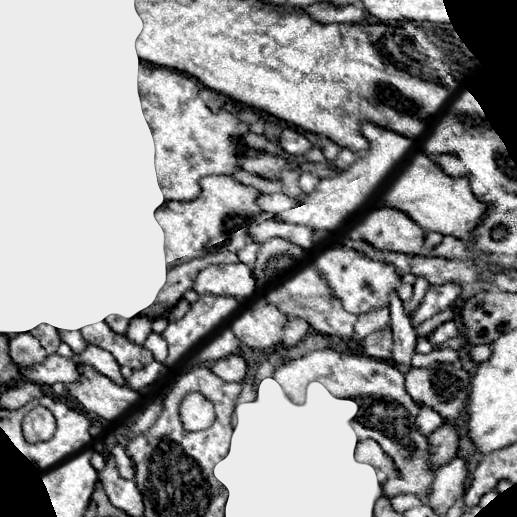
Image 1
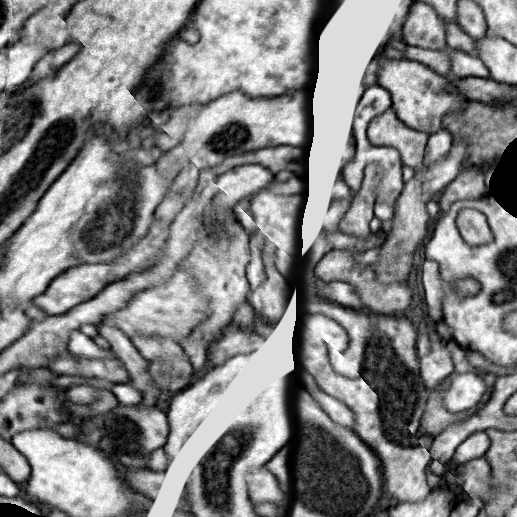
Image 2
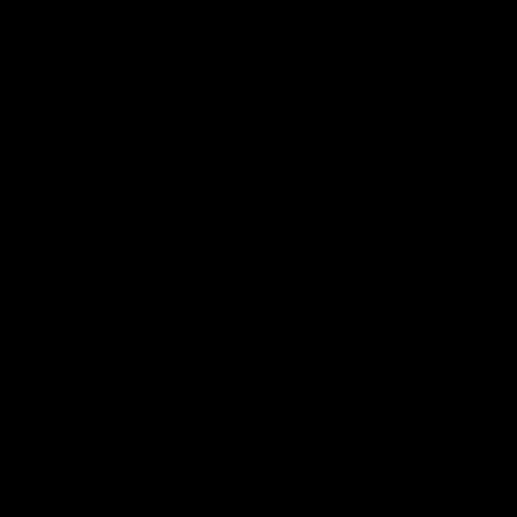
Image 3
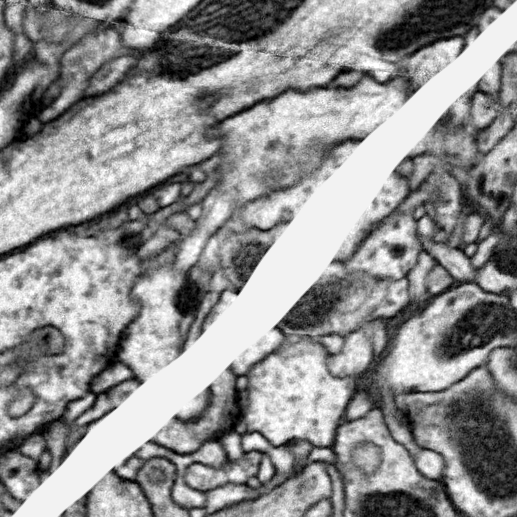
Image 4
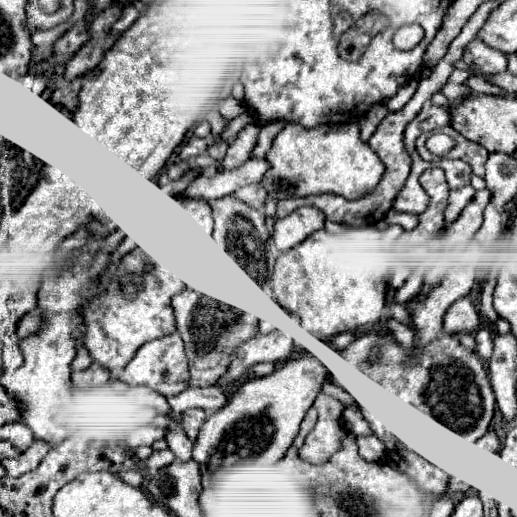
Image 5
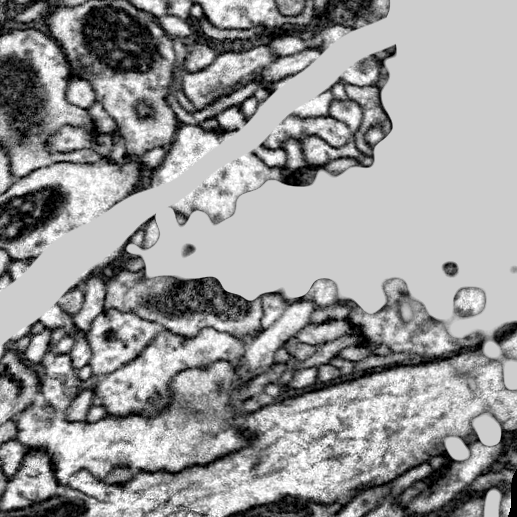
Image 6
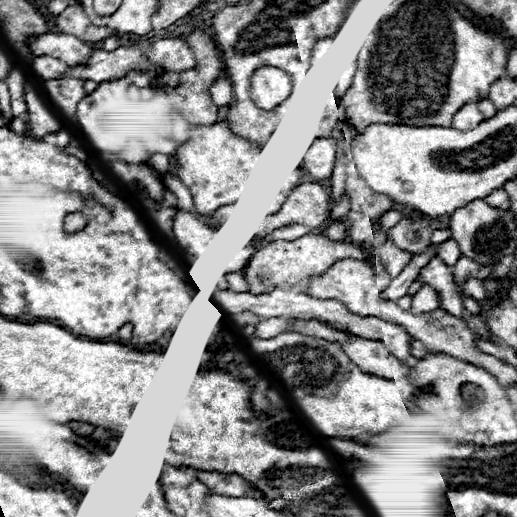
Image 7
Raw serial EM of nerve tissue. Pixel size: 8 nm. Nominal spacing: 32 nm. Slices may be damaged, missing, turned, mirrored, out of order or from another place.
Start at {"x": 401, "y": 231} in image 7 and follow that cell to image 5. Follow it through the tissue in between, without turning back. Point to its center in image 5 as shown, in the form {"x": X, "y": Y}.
{"x": 193, "y": 420}

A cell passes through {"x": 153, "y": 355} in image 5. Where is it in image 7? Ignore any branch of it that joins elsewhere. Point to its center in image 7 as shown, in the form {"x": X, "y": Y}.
{"x": 355, "y": 283}

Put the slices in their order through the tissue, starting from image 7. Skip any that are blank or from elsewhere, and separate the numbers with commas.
7, 2, 1, 4, 6, 5

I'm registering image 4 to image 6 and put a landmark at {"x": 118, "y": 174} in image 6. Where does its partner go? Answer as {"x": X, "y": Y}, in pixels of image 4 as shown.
{"x": 386, "y": 387}

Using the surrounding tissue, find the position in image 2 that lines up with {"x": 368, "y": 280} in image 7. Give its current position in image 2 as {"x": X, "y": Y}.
{"x": 177, "y": 321}

